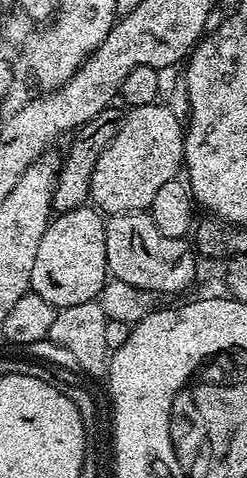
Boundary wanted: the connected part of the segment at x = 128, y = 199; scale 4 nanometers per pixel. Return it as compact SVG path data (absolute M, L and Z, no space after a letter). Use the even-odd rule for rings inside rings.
M158 102L129 108L127 115L120 121L117 133L110 144L99 154L95 162L94 173L91 174L89 195L92 203L102 213L117 216L121 212L144 212L148 209L151 198L159 191L159 186L171 182L182 171L185 154L185 132L182 117L177 116L165 104Z

